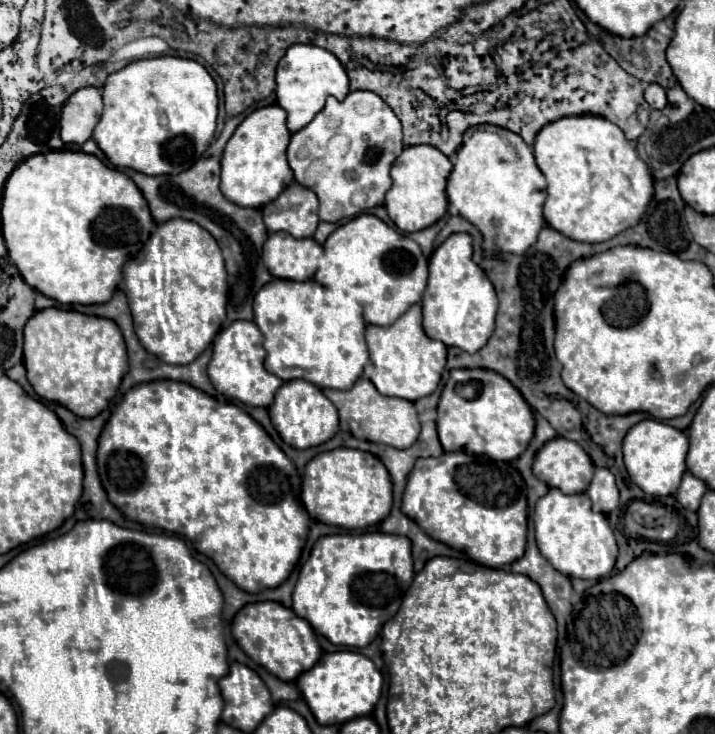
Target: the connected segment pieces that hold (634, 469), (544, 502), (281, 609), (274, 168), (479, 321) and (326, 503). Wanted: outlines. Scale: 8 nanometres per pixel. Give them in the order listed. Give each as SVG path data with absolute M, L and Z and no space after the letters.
M646 419L636 423L628 435L624 437L624 465L630 479L648 495L666 497L674 495L682 473L686 471L686 453L688 453L688 437L656 419Z
M550 489L542 499L538 499L534 513L536 545L556 571L578 579L602 579L614 571L618 557L614 533L606 515L592 511L586 493L564 495L558 489Z
M276 601L244 605L232 621L232 635L254 663L262 665L268 673L282 681L296 681L298 675L314 667L322 655L310 623L306 623L306 619L298 619L292 609Z
M268 105L252 111L234 131L226 143L222 155L220 191L232 203L250 209L262 209L266 203L274 201L284 187L294 181L294 173L286 161L286 147L292 133L286 127L286 111L278 105Z
M466 233L450 235L430 257L430 275L428 285L422 297L422 327L430 339L442 341L446 347L458 347L468 353L480 351L494 331L494 317L498 309L498 299L494 287L486 279L484 271L472 261L472 237Z
M340 447L334 451L326 451L316 455L304 469L302 477L302 501L312 519L328 525L336 525L342 529L366 529L384 521L392 509L392 481L384 467L384 463L372 453L364 453L358 449Z

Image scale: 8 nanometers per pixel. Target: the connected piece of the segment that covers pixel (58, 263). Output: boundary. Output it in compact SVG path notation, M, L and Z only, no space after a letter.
M48 151L48 153L32 155L30 159L26 159L26 163L20 163L12 171L10 179L6 181L6 191L4 191L4 197L2 197L2 231L4 231L4 241L6 241L8 255L14 261L14 265L18 267L24 281L32 289L40 291L42 295L46 295L50 299L56 299L62 305L108 303L112 299L114 291L118 289L118 283L122 281L124 263L144 247L144 243L152 235L152 229L154 229L154 219L150 215L150 209L148 209L148 203L146 203L144 195L138 191L134 181L126 173L122 173L118 169L112 169L112 167L106 167L98 157L82 153L82 151Z

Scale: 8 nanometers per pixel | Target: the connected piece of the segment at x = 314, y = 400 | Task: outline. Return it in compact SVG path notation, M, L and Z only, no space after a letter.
M302 379L284 383L278 389L276 399L268 411L270 411L272 425L280 433L282 441L294 449L308 449L308 447L322 445L338 433L338 411L336 411L336 407L316 385L302 381Z

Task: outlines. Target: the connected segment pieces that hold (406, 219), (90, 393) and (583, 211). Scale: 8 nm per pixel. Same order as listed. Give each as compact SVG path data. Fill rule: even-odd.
M414 145L406 147L400 157L392 165L392 189L386 193L386 211L394 225L404 233L414 233L434 225L440 217L444 217L448 199L446 199L446 183L452 173L452 163L442 151L430 145Z
M54 307L42 309L24 327L24 367L32 389L42 399L64 405L76 417L92 419L106 409L128 371L126 343L110 319Z
M578 115L578 117L562 117L554 123L542 127L534 141L534 157L538 169L544 173L548 181L548 199L544 203L544 219L558 233L584 243L602 243L628 227L638 225L642 219L652 193L654 179L650 169L638 157L632 143L624 137L622 129L608 119L598 115Z

